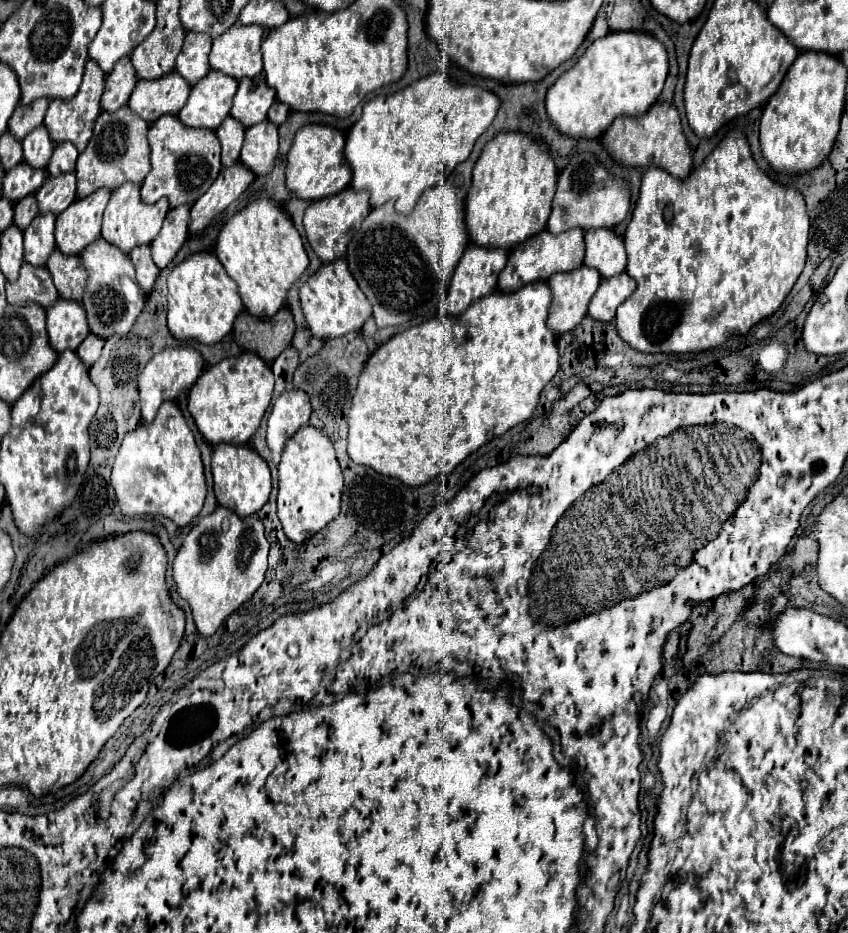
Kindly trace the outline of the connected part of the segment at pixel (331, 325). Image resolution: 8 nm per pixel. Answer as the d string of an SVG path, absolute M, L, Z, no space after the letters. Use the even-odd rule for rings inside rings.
M338 258L330 264L322 264L320 270L306 280L300 288L300 302L302 302L302 310L312 334L322 340L356 332L362 328L368 316L372 316L372 304L368 302L364 292L358 288L344 258Z

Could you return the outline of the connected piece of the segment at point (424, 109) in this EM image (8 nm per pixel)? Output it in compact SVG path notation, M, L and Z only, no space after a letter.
M444 72L420 78L394 94L376 96L364 104L360 120L346 138L344 154L352 168L352 188L366 190L372 208L392 200L396 212L412 212L426 188L440 184L470 156L498 108L496 94L476 85L455 83Z

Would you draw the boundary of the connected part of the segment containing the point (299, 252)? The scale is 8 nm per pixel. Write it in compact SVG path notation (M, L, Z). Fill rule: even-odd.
M254 200L236 212L220 230L216 240L216 256L228 276L238 284L238 294L248 312L258 318L272 318L294 282L308 268L308 254L292 220L274 200Z

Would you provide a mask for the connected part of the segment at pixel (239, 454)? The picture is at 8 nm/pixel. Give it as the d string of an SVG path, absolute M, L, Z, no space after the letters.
M220 444L212 454L212 476L214 476L214 494L220 506L230 508L236 516L248 518L256 514L270 496L270 468L264 458L250 446Z

